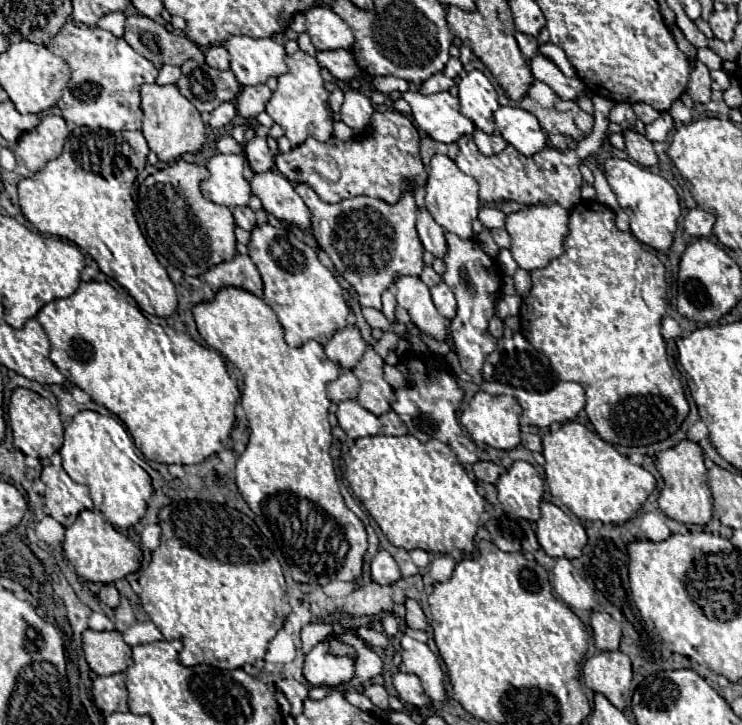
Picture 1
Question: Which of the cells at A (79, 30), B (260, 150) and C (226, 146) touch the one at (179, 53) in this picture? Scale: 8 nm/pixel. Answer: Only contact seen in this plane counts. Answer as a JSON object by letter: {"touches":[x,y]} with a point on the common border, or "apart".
{"A":{"touches":[139,53]},"B":"apart","C":"apart"}

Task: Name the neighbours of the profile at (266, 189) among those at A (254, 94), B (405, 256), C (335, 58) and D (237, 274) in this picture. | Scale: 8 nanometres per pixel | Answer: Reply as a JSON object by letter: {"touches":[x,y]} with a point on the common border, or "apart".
{"A":"apart","B":{"touches":[305,204]},"C":"apart","D":"apart"}

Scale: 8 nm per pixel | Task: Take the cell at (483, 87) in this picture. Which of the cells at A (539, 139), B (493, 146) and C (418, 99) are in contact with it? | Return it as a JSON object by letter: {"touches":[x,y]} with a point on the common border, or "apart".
{"A":{"touches":[494,120]},"B":{"touches":[484,131]},"C":{"touches":[465,115]}}

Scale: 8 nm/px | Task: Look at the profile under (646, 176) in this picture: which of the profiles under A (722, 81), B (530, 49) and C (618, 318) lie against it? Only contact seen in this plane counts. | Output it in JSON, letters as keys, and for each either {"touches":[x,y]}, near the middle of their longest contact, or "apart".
{"A":"apart","B":"apart","C":{"touches":[642,242]}}

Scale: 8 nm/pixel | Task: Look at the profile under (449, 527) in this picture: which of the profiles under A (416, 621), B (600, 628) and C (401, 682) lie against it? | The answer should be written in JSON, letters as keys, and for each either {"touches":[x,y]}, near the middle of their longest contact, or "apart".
{"A":"apart","B":"apart","C":"apart"}

